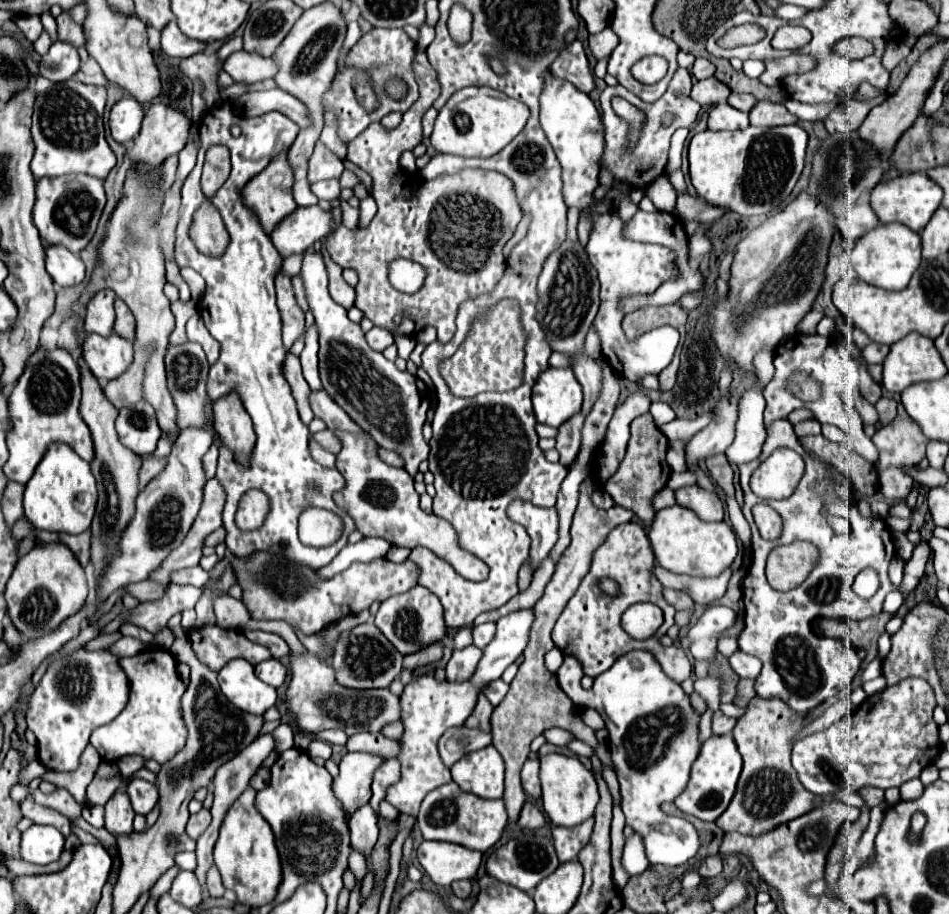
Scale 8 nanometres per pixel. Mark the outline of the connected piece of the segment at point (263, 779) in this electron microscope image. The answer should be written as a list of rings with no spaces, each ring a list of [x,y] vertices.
[[[259,767],[259,771],[253,775],[253,779],[251,779],[251,785],[259,791],[259,789],[263,789],[267,783],[269,783],[269,779],[271,779],[271,769],[267,769],[267,767]]]

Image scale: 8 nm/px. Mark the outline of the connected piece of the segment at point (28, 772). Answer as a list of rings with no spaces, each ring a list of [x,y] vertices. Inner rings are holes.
[[[31,761],[29,763],[29,767],[21,773],[21,777],[19,777],[19,783],[29,783],[31,779],[35,779],[35,777],[41,777],[41,775],[45,775],[49,769],[45,769],[43,765],[41,765],[41,761]]]

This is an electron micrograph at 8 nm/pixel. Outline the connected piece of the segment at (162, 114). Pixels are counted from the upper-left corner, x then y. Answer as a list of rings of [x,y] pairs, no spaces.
[[[153,103],[143,117],[143,125],[141,125],[139,135],[133,139],[131,149],[127,149],[127,157],[133,163],[145,163],[149,167],[161,165],[169,155],[175,155],[185,147],[187,135],[189,135],[189,125],[191,125],[191,121],[181,111],[171,109],[163,103]]]

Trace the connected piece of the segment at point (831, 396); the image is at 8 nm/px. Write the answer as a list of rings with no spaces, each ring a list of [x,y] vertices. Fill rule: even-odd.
[[[797,333],[795,337],[791,337],[783,345],[779,345],[773,363],[775,363],[775,375],[773,375],[773,381],[765,387],[767,407],[764,410],[764,423],[769,425],[773,419],[787,417],[793,409],[805,407],[813,413],[813,417],[817,417],[819,423],[837,425],[845,433],[845,437],[853,445],[853,449],[863,459],[877,463],[877,459],[879,459],[877,447],[863,433],[863,423],[855,409],[855,397],[859,393],[859,367],[847,349],[829,341],[829,337],[821,337],[821,335],[809,337],[809,335]],[[797,371],[811,375],[823,387],[823,393],[817,401],[795,401],[795,395],[789,391],[789,381],[791,381],[791,375]]]

